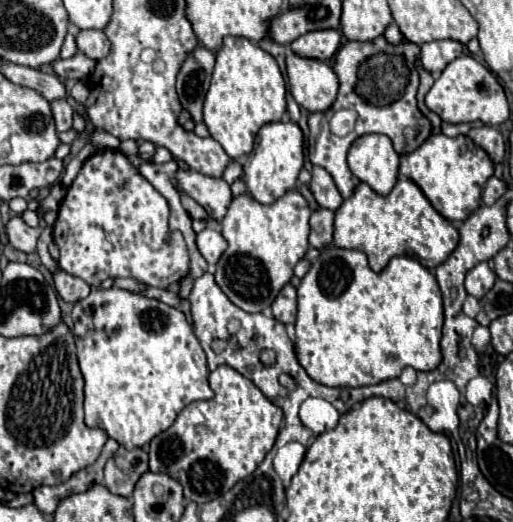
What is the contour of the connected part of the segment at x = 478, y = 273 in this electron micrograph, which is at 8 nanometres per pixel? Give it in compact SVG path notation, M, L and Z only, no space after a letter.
M481 262L477 264L473 270L467 272L467 278L465 278L465 288L471 296L475 296L477 300L481 300L495 284L497 276L495 272L489 268L487 262Z

